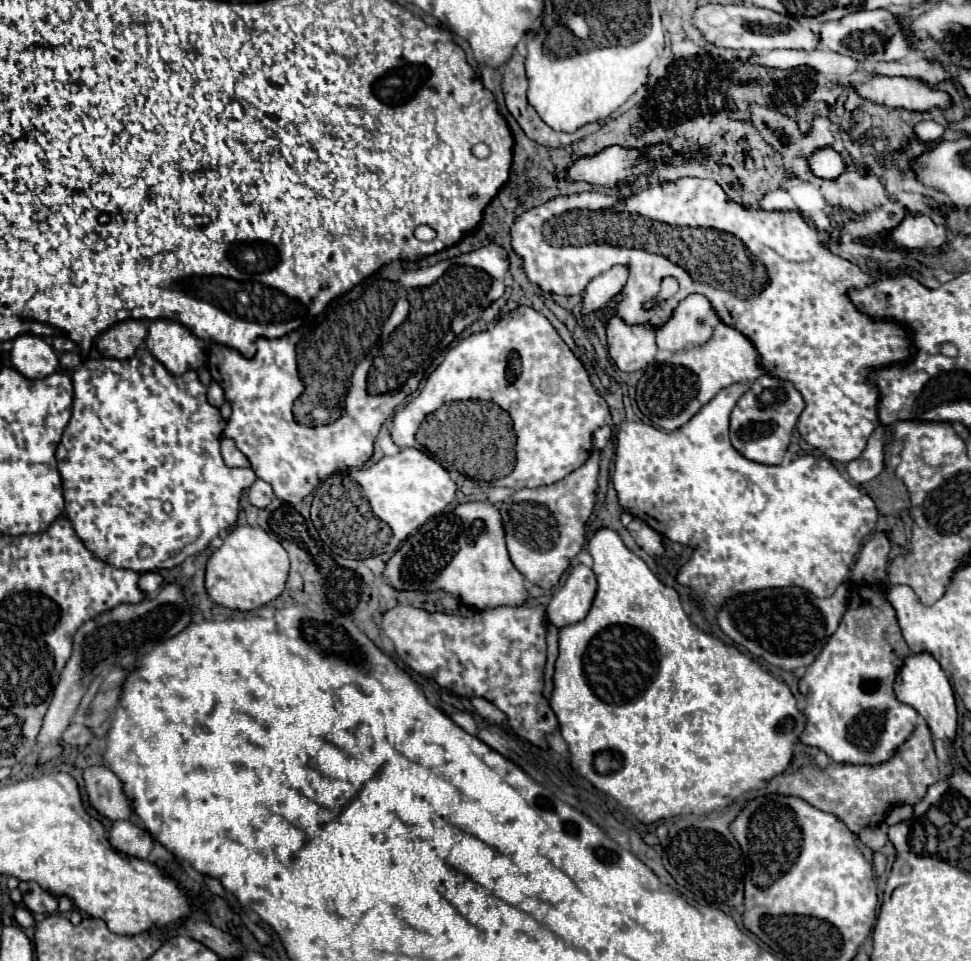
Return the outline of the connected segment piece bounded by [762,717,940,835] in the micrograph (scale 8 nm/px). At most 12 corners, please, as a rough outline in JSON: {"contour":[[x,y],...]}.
{"contour":[[922,717],[878,765],[804,765],[766,793],[796,795],[858,835],[940,777]]}

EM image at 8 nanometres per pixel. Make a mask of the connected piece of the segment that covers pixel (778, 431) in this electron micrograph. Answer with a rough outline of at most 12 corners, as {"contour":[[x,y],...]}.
{"contour":[[764,373],[730,413],[734,449],[780,465],[804,399]]}

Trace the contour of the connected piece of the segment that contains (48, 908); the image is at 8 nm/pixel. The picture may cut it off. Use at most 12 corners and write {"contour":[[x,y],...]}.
{"contour":[[32,881],[20,883],[22,901],[32,913],[58,911],[58,899]]}

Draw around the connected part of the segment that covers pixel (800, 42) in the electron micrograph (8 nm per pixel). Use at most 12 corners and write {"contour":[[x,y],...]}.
{"contour":[[754,5],[694,11],[702,37],[728,49],[814,49],[820,37]]}

